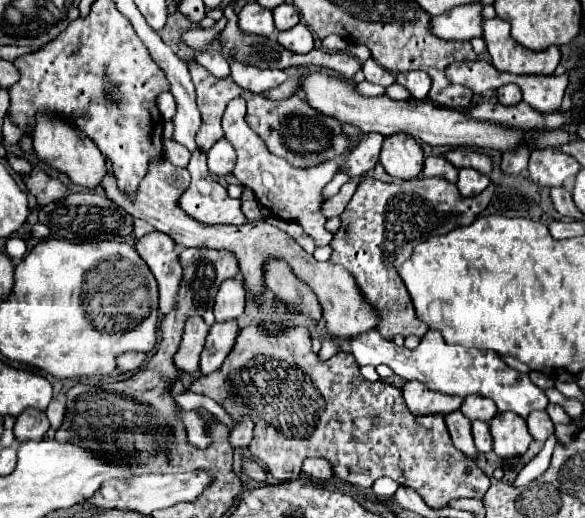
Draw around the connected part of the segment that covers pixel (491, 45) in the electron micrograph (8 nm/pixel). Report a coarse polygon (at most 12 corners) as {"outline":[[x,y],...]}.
{"outline":[[484,22],[492,64],[510,74],[554,74],[560,48],[532,52],[510,36],[510,24]]}

